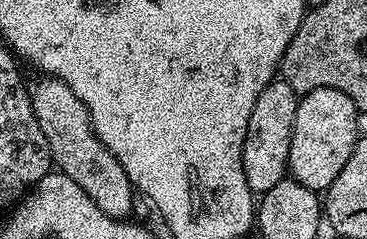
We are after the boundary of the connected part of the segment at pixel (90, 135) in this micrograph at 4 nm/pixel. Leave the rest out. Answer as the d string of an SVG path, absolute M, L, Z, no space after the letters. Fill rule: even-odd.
M43 74L27 85L28 97L34 106L34 118L38 118L38 126L42 134L46 134L46 142L50 146L52 163L59 171L70 178L98 206L98 210L112 216L115 220L123 220L132 216L132 198L134 189L130 178L126 178L126 170L122 170L122 162L106 150L106 146L98 139L92 128L92 119L88 108L66 86L66 82L55 76Z

